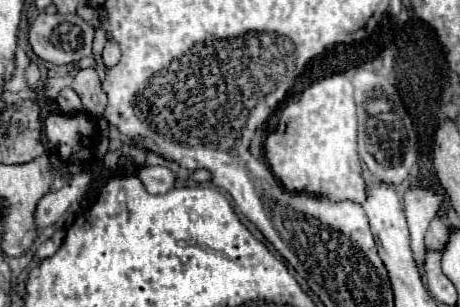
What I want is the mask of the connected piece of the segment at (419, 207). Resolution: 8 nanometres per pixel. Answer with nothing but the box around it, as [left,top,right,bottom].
[404,178,444,268]

